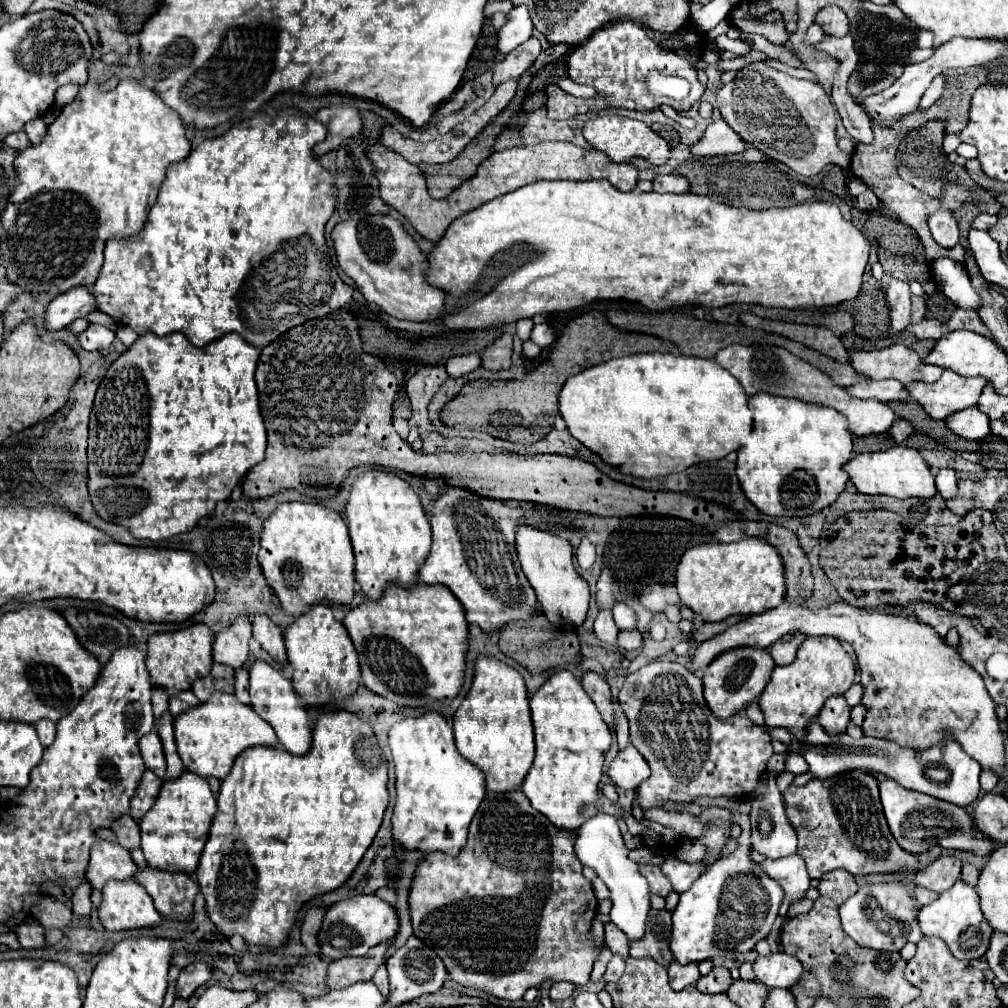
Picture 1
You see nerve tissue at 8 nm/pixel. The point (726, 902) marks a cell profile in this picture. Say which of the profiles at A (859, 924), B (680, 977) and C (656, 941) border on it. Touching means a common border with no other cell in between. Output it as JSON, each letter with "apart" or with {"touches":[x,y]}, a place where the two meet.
{"A":"apart","B":{"touches":[684,964]},"C":{"touches":[669,938]}}

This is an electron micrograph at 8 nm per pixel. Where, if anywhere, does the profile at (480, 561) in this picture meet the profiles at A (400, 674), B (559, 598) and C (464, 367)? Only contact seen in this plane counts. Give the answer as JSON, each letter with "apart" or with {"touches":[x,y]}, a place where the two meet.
{"A":{"touches":[451,593]},"B":{"touches":[523,570]},"C":"apart"}

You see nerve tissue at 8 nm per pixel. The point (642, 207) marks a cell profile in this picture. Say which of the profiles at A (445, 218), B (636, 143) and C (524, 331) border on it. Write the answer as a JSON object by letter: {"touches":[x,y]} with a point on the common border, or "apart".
{"A":{"touches":[532,183]},"B":"apart","C":{"touches":[523,318]}}

